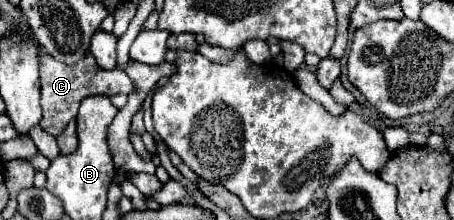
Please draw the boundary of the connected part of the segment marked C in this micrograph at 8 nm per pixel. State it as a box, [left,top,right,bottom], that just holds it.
[39,54,133,136]

